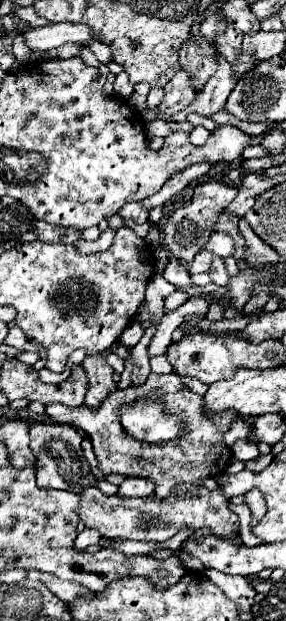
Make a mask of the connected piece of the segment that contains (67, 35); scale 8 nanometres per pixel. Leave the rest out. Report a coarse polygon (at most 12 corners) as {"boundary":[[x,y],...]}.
{"boundary":[[51,23],[23,33],[33,51],[95,41],[89,25]]}

